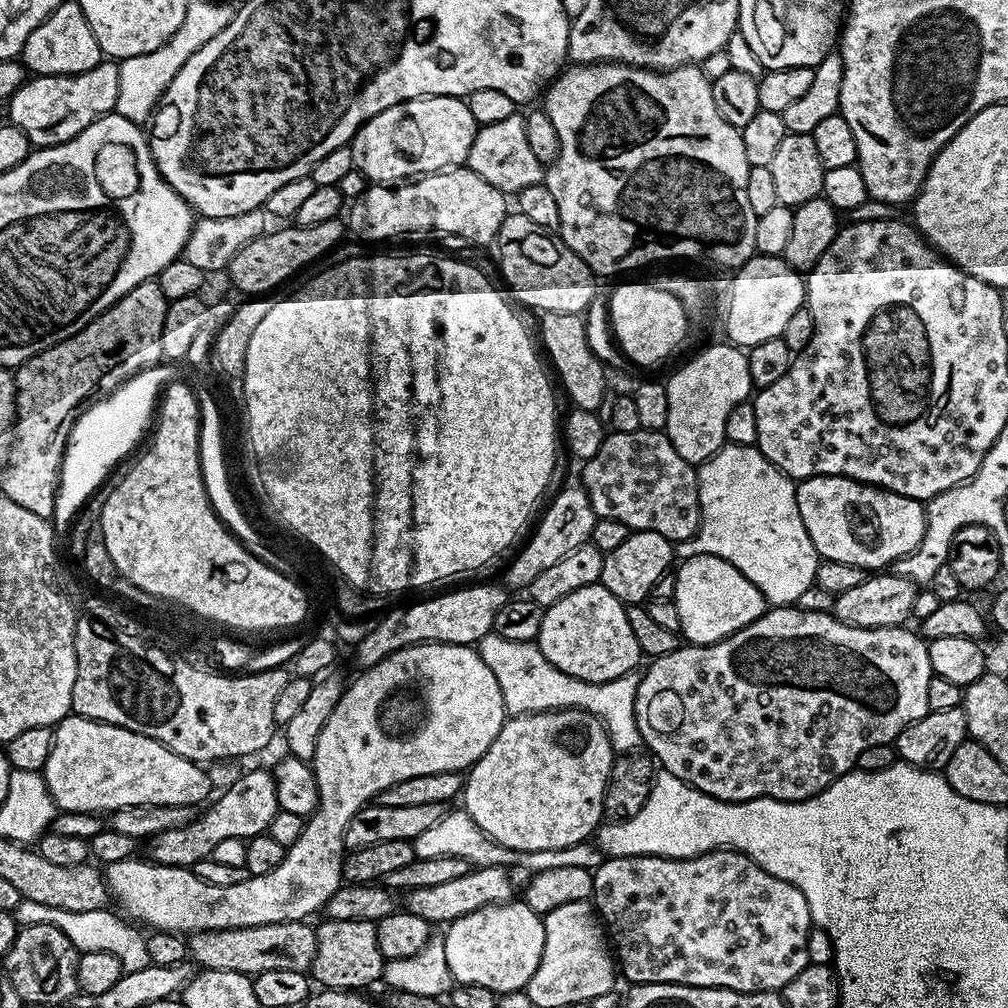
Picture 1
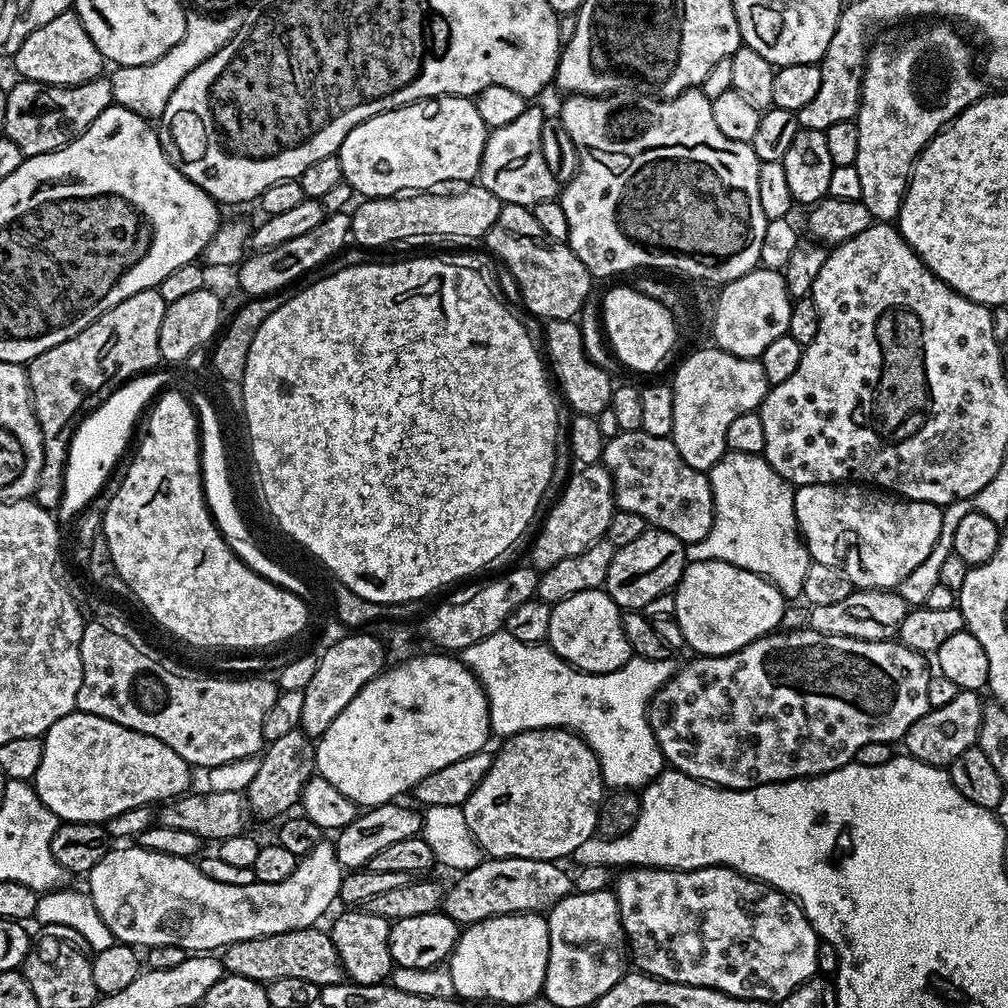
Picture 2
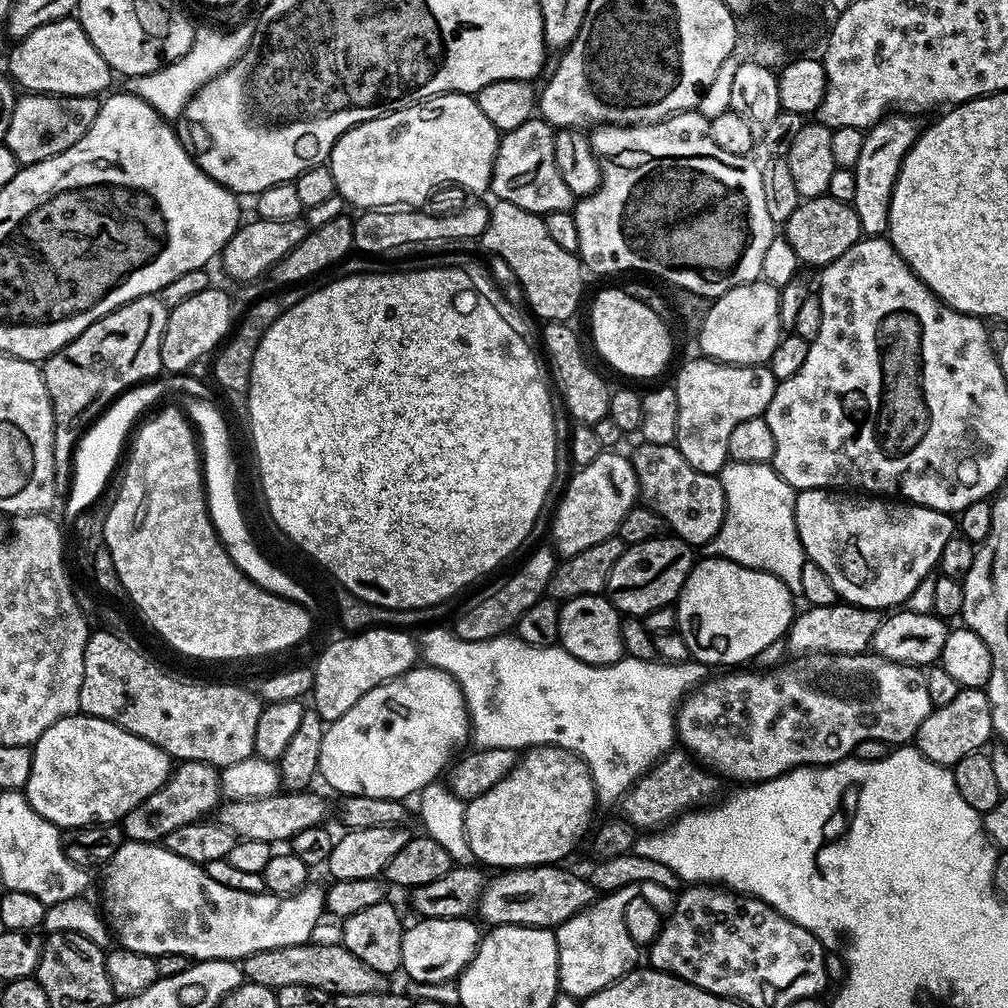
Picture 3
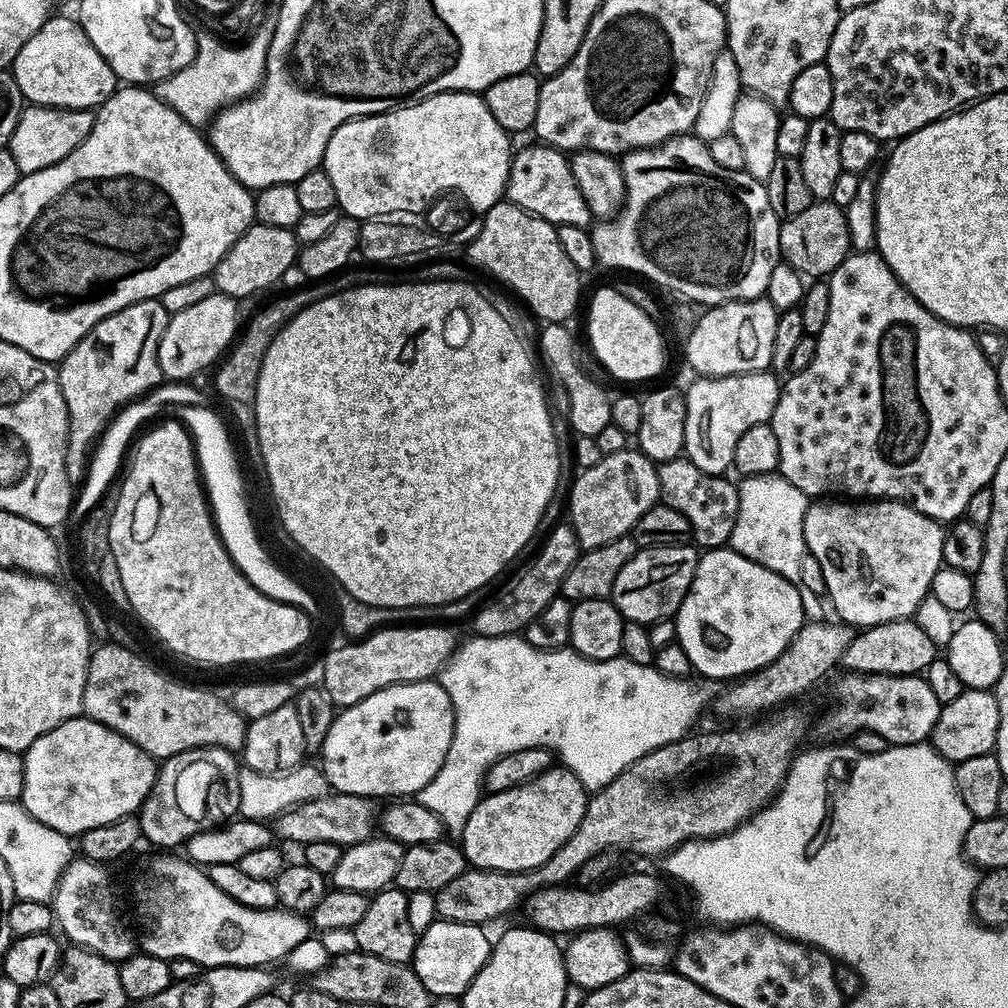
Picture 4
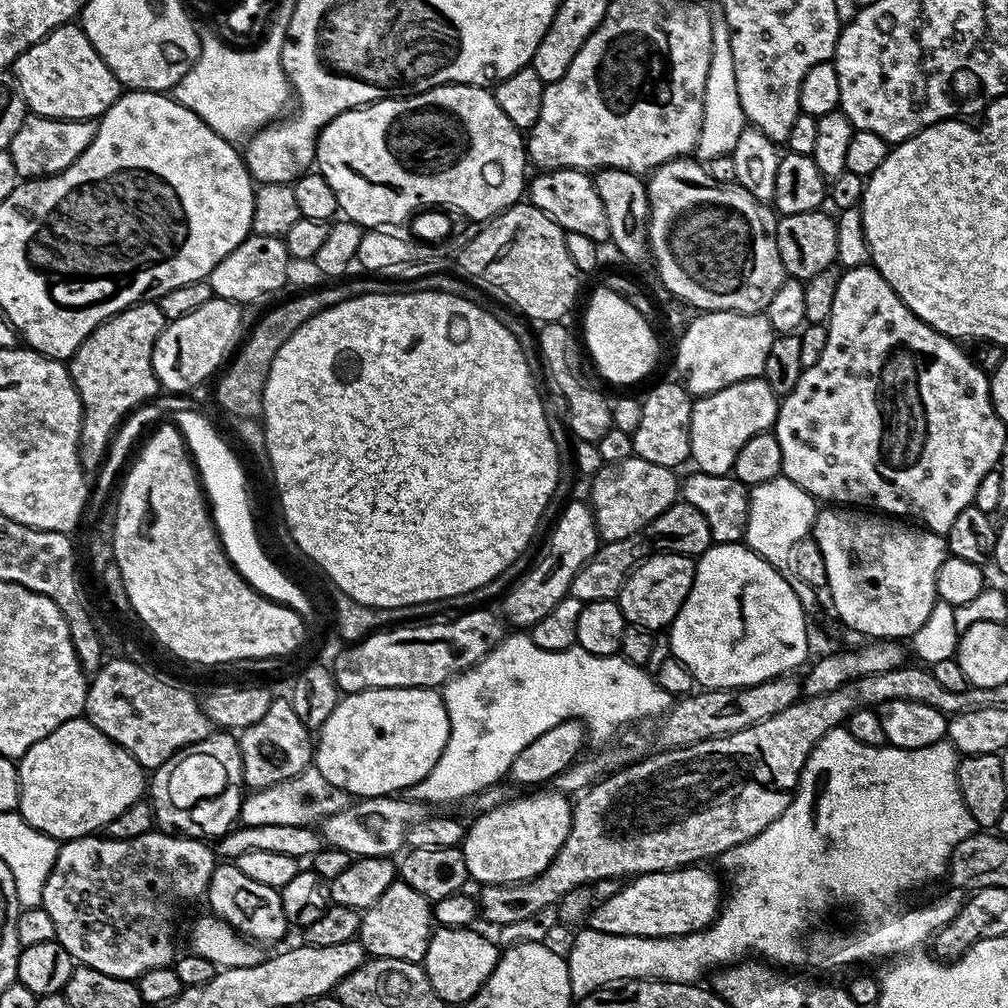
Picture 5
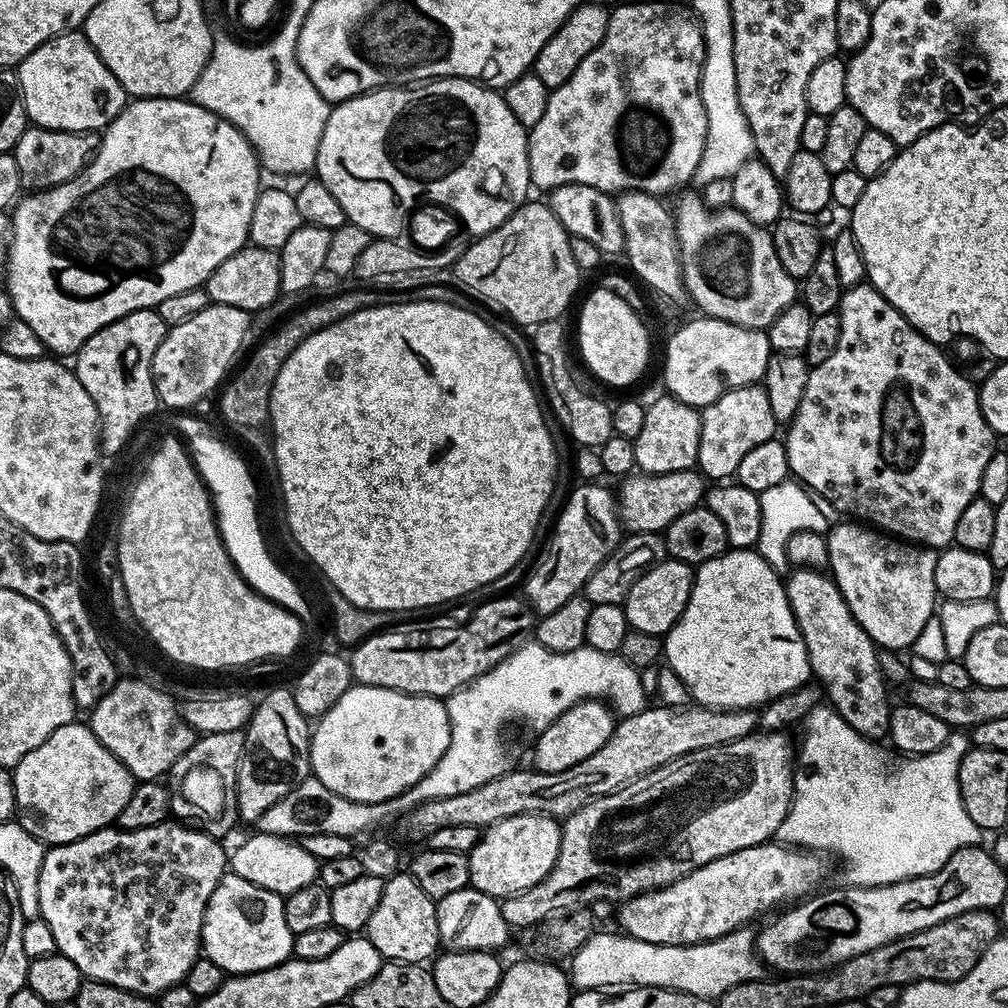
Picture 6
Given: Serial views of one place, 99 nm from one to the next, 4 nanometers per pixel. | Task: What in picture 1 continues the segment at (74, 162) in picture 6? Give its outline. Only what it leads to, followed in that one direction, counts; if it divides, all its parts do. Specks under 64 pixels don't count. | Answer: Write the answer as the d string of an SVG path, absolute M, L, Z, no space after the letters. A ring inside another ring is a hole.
M111 58L101 59L98 66L94 66L85 72L79 72L73 76L38 76L33 75L25 79L24 85L14 93L7 101L7 119L18 130L26 134L29 145L36 148L49 148L55 144L65 144L70 138L82 134L86 126L90 126L98 118L109 115L115 109L118 102L118 70L119 63Z

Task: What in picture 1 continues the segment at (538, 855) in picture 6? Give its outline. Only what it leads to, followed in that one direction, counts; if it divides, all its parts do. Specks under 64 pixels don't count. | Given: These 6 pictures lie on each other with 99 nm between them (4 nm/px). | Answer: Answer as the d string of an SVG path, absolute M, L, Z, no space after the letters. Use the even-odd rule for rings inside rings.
M557 708L554 712L527 712L524 716L512 716L505 719L502 730L490 742L486 754L478 758L471 768L467 769L464 790L462 793L463 811L474 818L474 822L489 836L495 844L506 846L515 852L537 852L538 850L562 850L566 846L583 844L596 832L604 816L604 793L608 790L608 775L612 772L614 749L612 740L604 727L604 721L594 714L580 708Z

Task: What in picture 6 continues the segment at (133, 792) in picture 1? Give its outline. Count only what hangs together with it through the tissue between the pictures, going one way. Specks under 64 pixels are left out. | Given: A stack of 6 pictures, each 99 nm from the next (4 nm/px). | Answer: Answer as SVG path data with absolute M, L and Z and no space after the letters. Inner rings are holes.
M73 722L54 730L42 746L30 750L26 758L16 764L12 772L12 785L16 791L16 810L18 821L32 836L44 842L45 845L69 844L78 838L97 832L100 828L107 828L122 814L122 806L130 802L130 794L134 781L130 770L98 742L87 723Z

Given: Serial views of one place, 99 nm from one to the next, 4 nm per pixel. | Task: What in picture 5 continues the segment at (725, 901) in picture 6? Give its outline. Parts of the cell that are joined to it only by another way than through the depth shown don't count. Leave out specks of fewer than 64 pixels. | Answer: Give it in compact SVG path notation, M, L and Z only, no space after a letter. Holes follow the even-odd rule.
M708 866L676 868L673 872L647 872L631 877L620 886L613 896L593 907L588 914L587 927L602 934L623 936L685 936L708 927L722 907L720 880Z

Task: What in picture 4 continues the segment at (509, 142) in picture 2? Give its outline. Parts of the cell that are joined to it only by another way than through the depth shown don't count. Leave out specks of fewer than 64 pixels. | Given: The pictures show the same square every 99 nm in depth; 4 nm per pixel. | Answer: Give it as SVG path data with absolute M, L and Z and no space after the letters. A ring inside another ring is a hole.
M532 142L529 148L515 153L508 175L506 200L516 204L522 210L542 218L554 225L582 226L588 228L593 223L592 211L586 206L582 194L578 190L578 182L574 182L572 165L569 157L559 148L548 144Z

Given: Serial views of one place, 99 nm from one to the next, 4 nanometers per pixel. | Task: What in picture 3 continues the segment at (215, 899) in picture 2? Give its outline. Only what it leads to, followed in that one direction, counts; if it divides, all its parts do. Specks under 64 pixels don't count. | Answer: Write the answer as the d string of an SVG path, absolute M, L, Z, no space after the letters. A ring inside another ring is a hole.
M128 840L118 850L118 854L114 854L114 858L110 858L110 862L104 865L102 875L104 875L104 908L102 904L102 915L110 929L111 935L115 939L116 936L120 939L117 940L119 947L138 950L138 954L150 954L155 957L165 956L166 954L182 954L187 956L189 961L192 962L197 960L235 960L242 962L250 954L258 954L262 950L278 950L282 946L298 946L299 944L309 943L313 939L312 931L315 930L316 923L320 920L320 915L323 917L326 912L323 887L318 886L318 888L315 888L315 886L309 886L303 888L300 892L296 892L293 896L274 896L267 890L263 892L234 890L230 886L210 878L207 867L194 862L186 862L186 858L178 858L178 854L174 854L170 849L161 846L159 843Z

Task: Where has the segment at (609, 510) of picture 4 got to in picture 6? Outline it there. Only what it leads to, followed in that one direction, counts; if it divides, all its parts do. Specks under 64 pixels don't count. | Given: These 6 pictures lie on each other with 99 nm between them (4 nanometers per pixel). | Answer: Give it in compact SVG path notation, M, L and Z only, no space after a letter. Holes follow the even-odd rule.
M696 468L678 470L670 474L633 474L623 481L618 488L618 511L621 525L629 533L659 532L678 518L678 514L686 514L686 510L697 507L706 496L706 480Z

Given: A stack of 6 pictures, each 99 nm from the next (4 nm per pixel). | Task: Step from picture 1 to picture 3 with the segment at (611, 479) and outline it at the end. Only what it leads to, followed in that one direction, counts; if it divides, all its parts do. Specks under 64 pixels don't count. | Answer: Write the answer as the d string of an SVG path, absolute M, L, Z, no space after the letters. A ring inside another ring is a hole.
M643 442L637 444L637 448L630 452L630 459L634 466L634 474L638 478L640 500L664 519L667 531L671 535L678 536L693 546L711 545L712 539L716 537L722 526L726 510L726 498L719 475L694 470L694 466L690 466L690 462L686 462L686 458L682 458L682 454L676 449L675 444L646 444Z

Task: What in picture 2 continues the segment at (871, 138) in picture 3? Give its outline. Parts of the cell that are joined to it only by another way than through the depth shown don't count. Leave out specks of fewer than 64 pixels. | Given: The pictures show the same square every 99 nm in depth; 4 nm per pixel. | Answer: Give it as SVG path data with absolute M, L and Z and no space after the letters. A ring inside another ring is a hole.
M928 22L925 28L908 36L888 56L884 44L871 45L868 60L864 63L864 80L860 84L860 109L856 112L858 126L858 158L856 169L862 178L859 200L870 210L873 221L892 222L899 217L900 203L908 188L908 177L920 156L920 151L962 110L969 108L985 95L985 81L972 69L972 52L968 44L948 22Z

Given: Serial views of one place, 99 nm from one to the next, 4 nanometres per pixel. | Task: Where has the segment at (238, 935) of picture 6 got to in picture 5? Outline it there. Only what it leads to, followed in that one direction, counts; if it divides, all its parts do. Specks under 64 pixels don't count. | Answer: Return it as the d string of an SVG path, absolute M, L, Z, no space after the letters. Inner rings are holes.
M235 862L217 863L208 883L207 900L212 907L209 909L215 915L235 928L241 936L247 936L253 942L267 946L271 940L280 940L290 932L286 914L282 914L279 891L270 886L262 886L262 882L254 882L247 874L242 874L242 870L238 870Z

